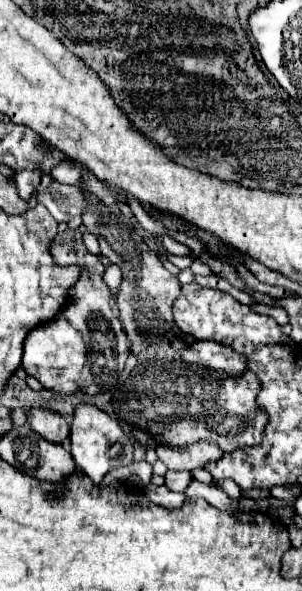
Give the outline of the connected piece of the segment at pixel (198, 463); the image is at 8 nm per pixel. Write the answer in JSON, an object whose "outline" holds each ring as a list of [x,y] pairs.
{"outline":[[[200,441],[184,447],[156,447],[160,461],[172,471],[192,471],[196,467],[204,467],[206,461],[218,459],[222,455],[216,443]]]}

